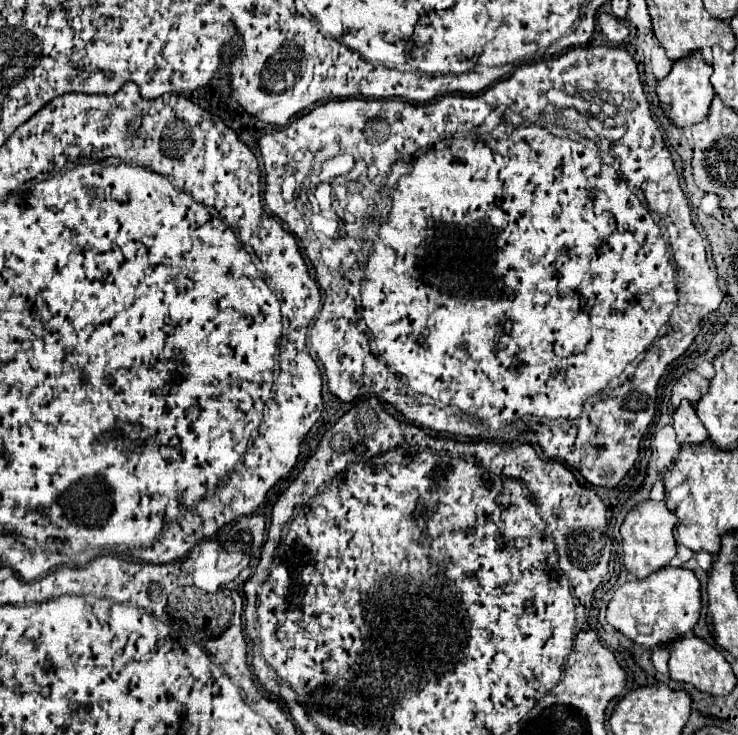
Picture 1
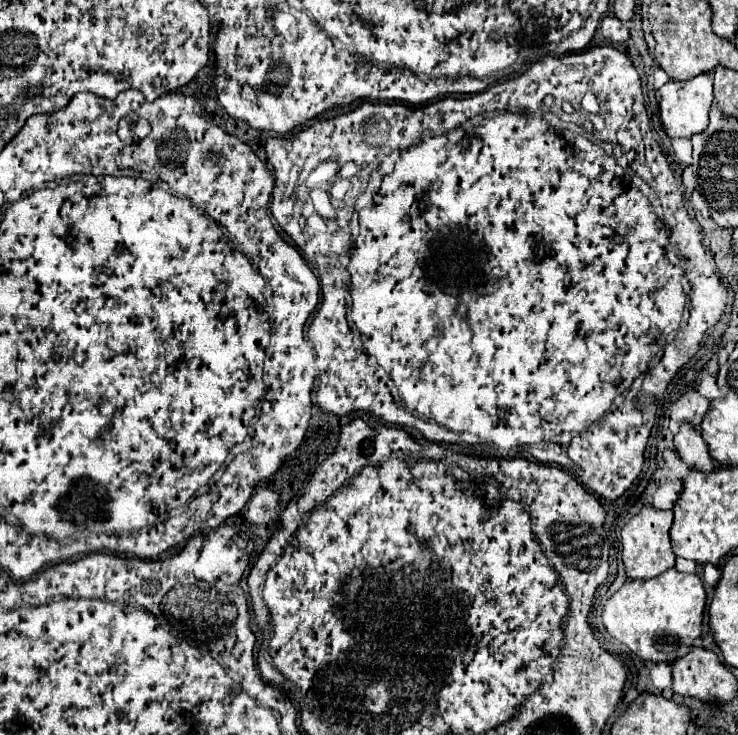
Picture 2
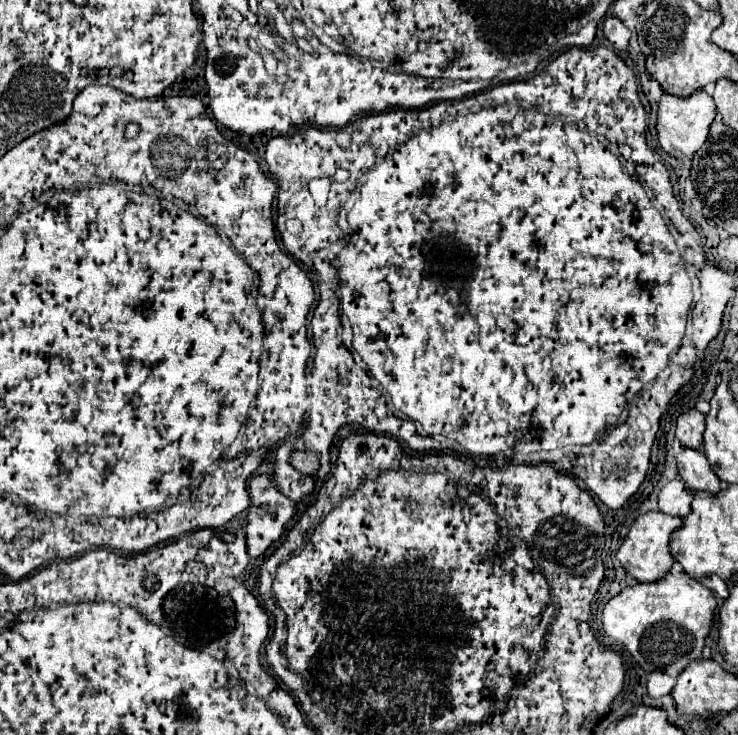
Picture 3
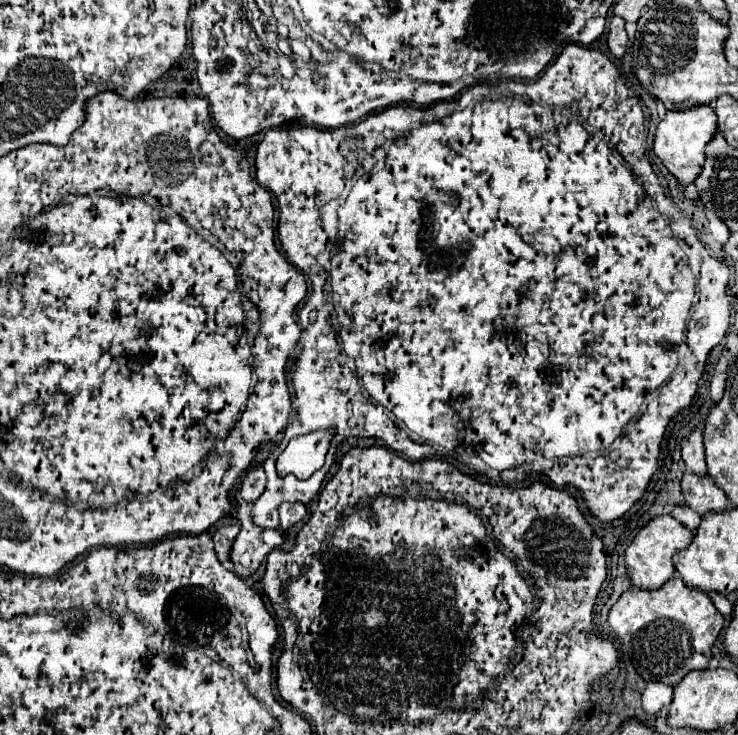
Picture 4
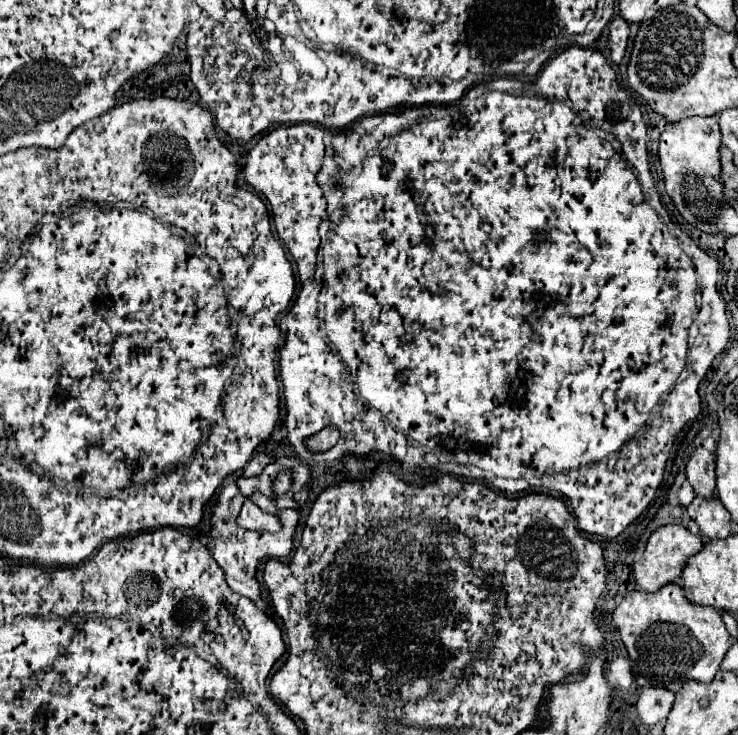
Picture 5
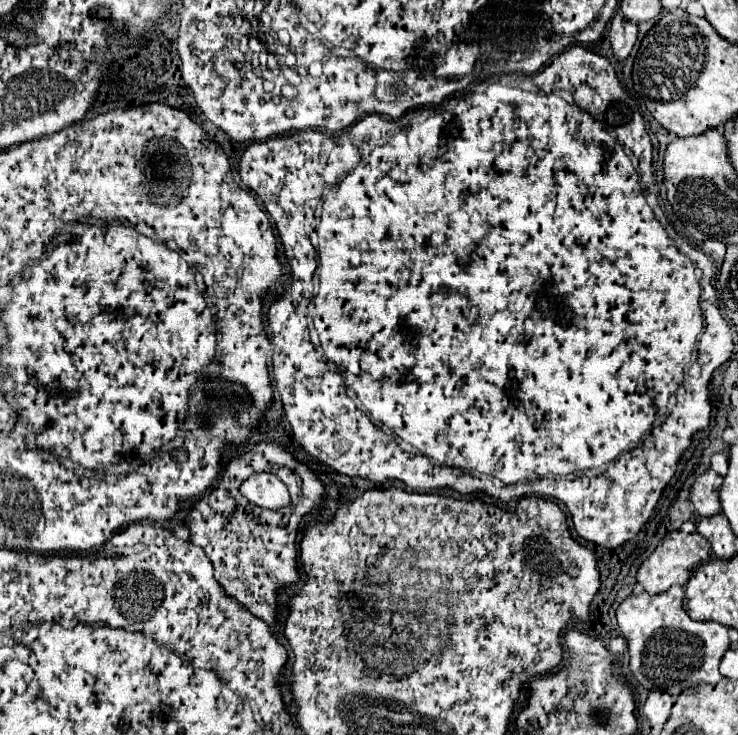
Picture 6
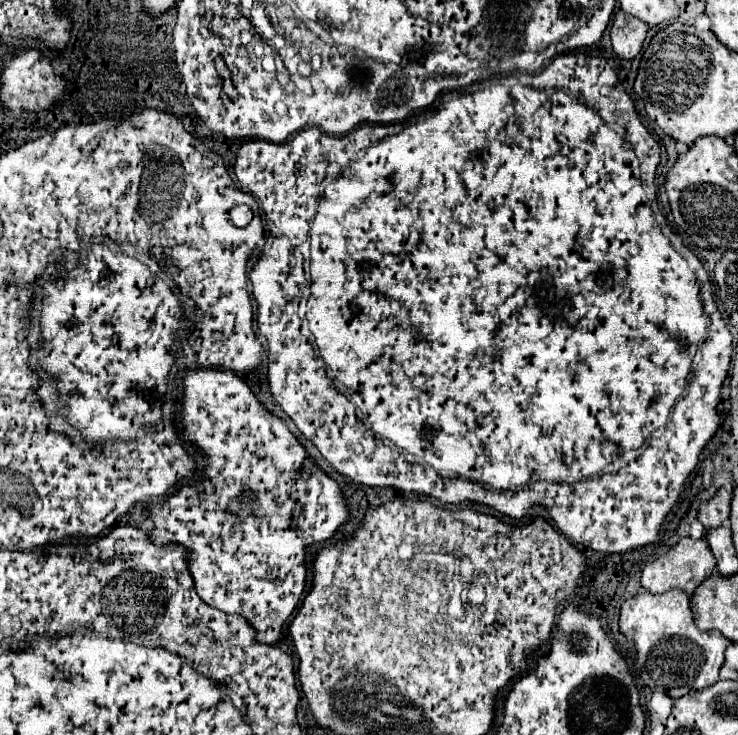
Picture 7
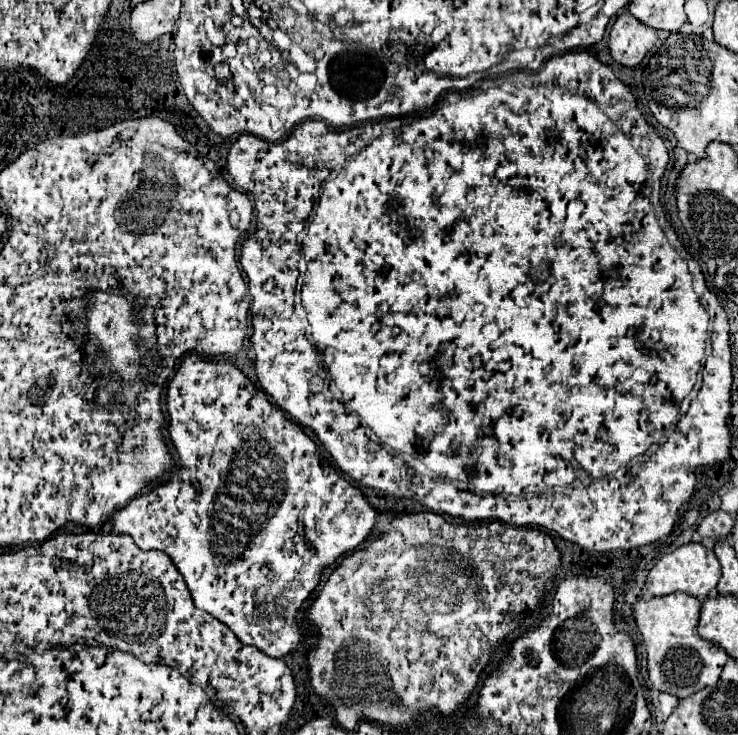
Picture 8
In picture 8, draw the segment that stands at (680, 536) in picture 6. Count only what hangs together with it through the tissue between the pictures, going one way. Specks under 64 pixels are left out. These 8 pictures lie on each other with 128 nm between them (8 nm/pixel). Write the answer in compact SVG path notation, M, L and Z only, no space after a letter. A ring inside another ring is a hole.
M690 542L690 544L684 544L684 546L676 548L674 552L666 554L664 558L660 558L654 564L654 568L648 572L646 588L654 596L664 596L664 594L672 594L672 592L706 596L706 594L710 594L710 590L716 588L718 580L720 580L720 562L716 560L714 552L700 542Z

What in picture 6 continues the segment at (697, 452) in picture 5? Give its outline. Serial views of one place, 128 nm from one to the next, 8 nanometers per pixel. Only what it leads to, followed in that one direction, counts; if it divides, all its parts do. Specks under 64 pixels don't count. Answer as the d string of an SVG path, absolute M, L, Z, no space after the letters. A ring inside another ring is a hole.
M706 470L702 476L696 478L694 486L690 488L690 500L694 502L694 508L700 516L714 516L720 512L720 500L718 490L722 484L722 476L714 470Z

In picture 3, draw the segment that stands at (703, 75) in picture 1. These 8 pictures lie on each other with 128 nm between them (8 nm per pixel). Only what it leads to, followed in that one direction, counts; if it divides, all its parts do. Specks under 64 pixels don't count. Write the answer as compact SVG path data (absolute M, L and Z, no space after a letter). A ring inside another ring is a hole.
M698 88L694 94L686 98L664 92L658 106L658 124L656 124L660 146L674 158L692 158L692 154L706 142L708 128L714 118L716 118L714 100L702 88Z

